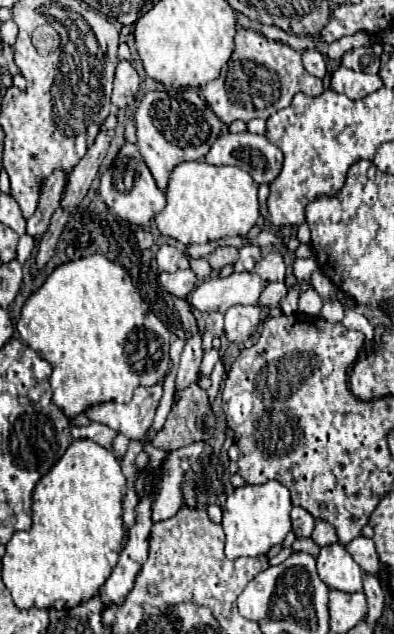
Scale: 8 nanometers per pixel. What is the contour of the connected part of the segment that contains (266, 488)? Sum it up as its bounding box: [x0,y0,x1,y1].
[222,480,290,558]

